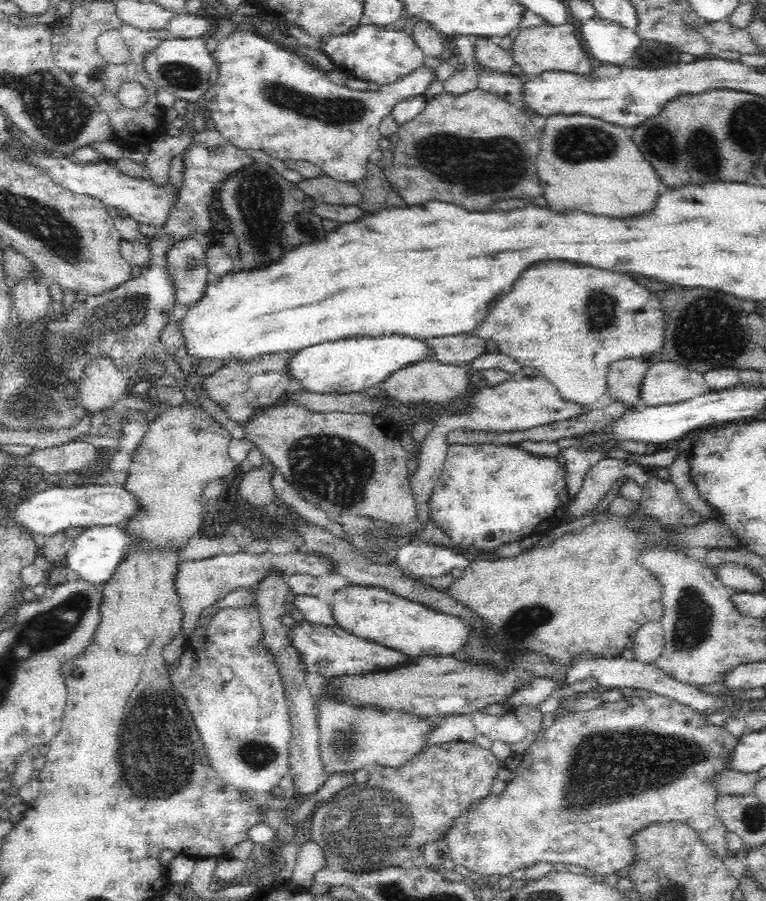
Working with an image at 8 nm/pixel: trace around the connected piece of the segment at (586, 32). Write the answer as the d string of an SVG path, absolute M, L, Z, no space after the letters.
M597 17L581 26L581 34L590 55L601 63L614 66L634 57L642 41L635 31Z

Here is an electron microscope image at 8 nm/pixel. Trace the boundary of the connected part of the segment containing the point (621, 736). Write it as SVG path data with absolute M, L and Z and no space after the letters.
M636 689L632 696L622 697L615 702L602 703L588 711L561 712L553 724L538 733L530 748L523 752L519 765L512 770L512 780L506 783L505 790L501 794L489 794L471 808L464 809L445 830L442 840L446 841L450 847L451 860L459 870L464 872L479 873L482 876L508 877L508 874L515 870L527 869L538 862L550 862L553 866L565 864L568 868L585 871L596 878L601 878L612 875L618 870L624 870L637 862L639 858L638 847L633 839L637 832L653 824L669 823L676 820L697 834L700 842L710 852L713 852L714 859L723 861L724 858L728 858L727 829L714 808L715 802L720 796L718 787L714 785L714 780L718 774L730 769L734 748L737 746L738 737L730 735L723 726L712 725L689 706L646 689Z

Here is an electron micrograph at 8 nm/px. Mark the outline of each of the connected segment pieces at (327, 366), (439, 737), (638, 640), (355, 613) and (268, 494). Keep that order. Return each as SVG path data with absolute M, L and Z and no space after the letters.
M406 335L353 336L324 341L304 348L290 360L291 376L296 388L317 394L350 394L372 387L381 387L393 372L398 372L410 364L432 360L430 345L424 339Z
M469 715L445 716L438 719L436 730L428 736L428 746L452 741L474 743L476 734Z
M648 621L641 624L635 632L631 647L636 653L636 661L653 664L662 652L663 636L661 621Z
M346 585L336 590L332 611L338 626L346 631L417 657L453 656L466 648L472 636L472 627L462 617L438 612L381 588Z
M266 458L262 466L254 466L252 470L244 473L238 486L238 495L254 506L273 506L277 499L272 489L272 478L274 464Z

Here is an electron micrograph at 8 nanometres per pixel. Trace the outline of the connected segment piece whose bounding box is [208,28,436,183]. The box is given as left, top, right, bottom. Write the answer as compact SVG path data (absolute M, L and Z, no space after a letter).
M237 28L218 44L213 41L211 33L208 41L218 65L216 96L208 105L213 127L238 148L263 150L282 161L308 160L318 165L326 176L347 183L354 183L366 176L368 156L379 148L381 132L378 126L382 117L392 112L400 99L424 95L426 88L436 80L435 69L422 65L394 84L380 85L378 92L353 90L333 83L324 70L312 68L296 51L280 48L252 29Z

